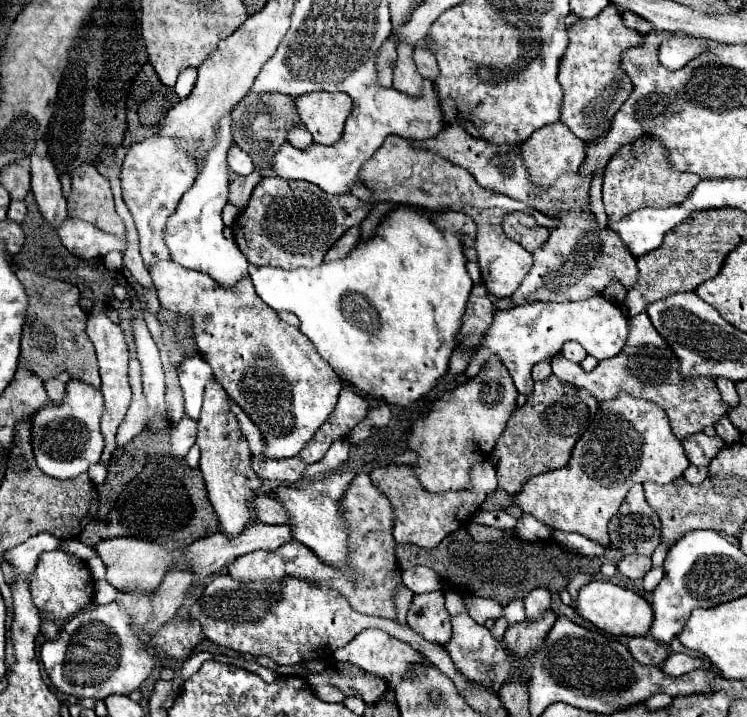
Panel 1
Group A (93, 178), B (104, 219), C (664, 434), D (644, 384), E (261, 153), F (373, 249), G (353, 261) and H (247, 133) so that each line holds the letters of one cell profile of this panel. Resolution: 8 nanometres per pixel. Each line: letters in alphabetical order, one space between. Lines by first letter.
A B
C
D
E H
F G

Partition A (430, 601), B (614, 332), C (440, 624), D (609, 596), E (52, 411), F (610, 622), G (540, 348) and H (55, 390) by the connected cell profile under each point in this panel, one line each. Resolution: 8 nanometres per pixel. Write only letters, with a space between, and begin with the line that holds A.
A C
B G
D F
E
H

